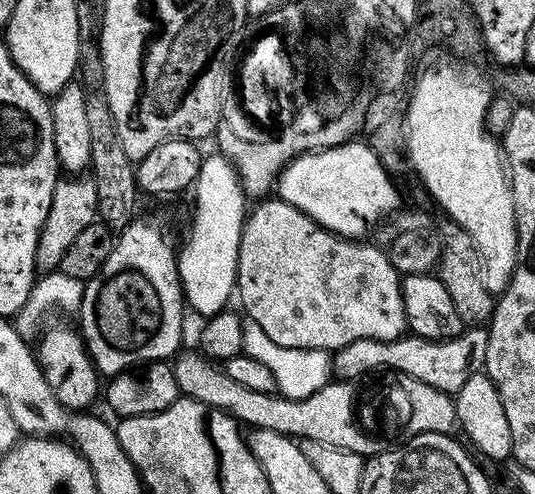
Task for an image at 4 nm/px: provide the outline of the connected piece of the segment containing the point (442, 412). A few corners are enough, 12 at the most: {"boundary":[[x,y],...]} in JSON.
{"boundary":[[200,350],[171,363],[184,398],[249,429],[363,457],[458,426],[454,396],[407,373],[311,397],[247,389]]}

